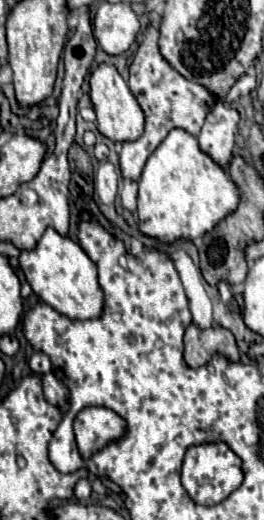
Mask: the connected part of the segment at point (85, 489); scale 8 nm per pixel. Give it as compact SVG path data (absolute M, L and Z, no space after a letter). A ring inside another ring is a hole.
M83 478L77 482L77 486L75 486L75 496L79 498L80 502L88 503L90 501L91 493L92 487L88 478Z

